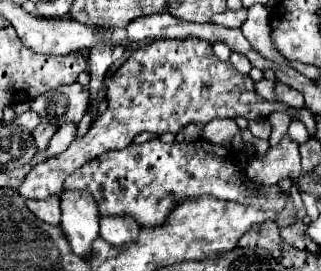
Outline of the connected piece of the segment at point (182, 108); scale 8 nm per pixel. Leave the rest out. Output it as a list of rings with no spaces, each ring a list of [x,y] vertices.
[[[151,41],[149,45],[137,49],[107,81],[107,101],[109,101],[109,109],[99,115],[89,133],[83,137],[83,141],[73,141],[69,145],[67,151],[63,151],[57,157],[45,159],[41,163],[37,163],[29,175],[25,177],[25,181],[21,183],[21,187],[17,189],[17,193],[25,199],[45,199],[51,195],[61,193],[63,189],[63,181],[77,171],[81,165],[93,161],[95,157],[99,157],[101,153],[107,151],[115,151],[115,149],[125,149],[135,135],[149,131],[155,135],[163,135],[163,133],[173,133],[177,135],[185,125],[195,123],[195,125],[205,125],[215,117],[237,117],[243,115],[245,119],[259,119],[259,117],[267,117],[273,111],[281,111],[281,103],[275,101],[265,101],[255,93],[253,87],[253,79],[249,75],[241,75],[233,69],[233,65],[229,61],[219,61],[213,51],[211,45],[205,45],[205,41]]]

